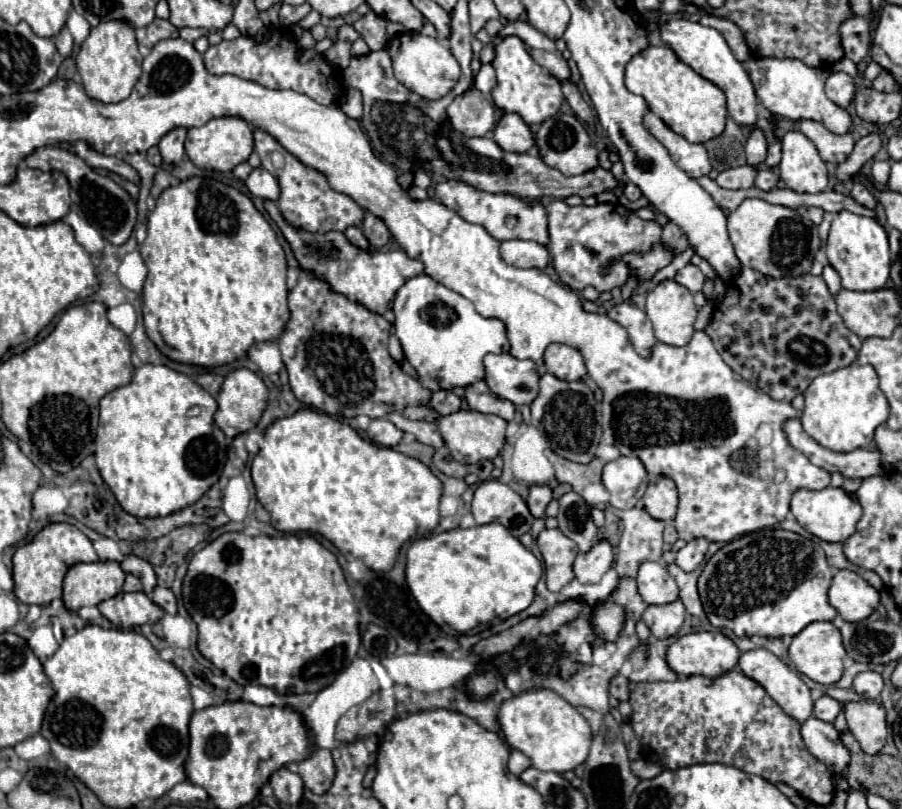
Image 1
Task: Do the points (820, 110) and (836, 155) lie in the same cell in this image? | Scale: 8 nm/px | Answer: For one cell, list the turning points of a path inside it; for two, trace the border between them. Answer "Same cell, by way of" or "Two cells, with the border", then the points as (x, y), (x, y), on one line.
Two cells, with the border (800, 123), (803, 119), (816, 121), (824, 125), (831, 133), (835, 133), (835, 135), (846, 135), (852, 132)

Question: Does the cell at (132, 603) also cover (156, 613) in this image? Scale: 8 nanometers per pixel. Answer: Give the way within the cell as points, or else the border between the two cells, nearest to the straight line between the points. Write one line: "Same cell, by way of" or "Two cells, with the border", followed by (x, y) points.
Same cell, by way of (143, 613), (154, 611)

